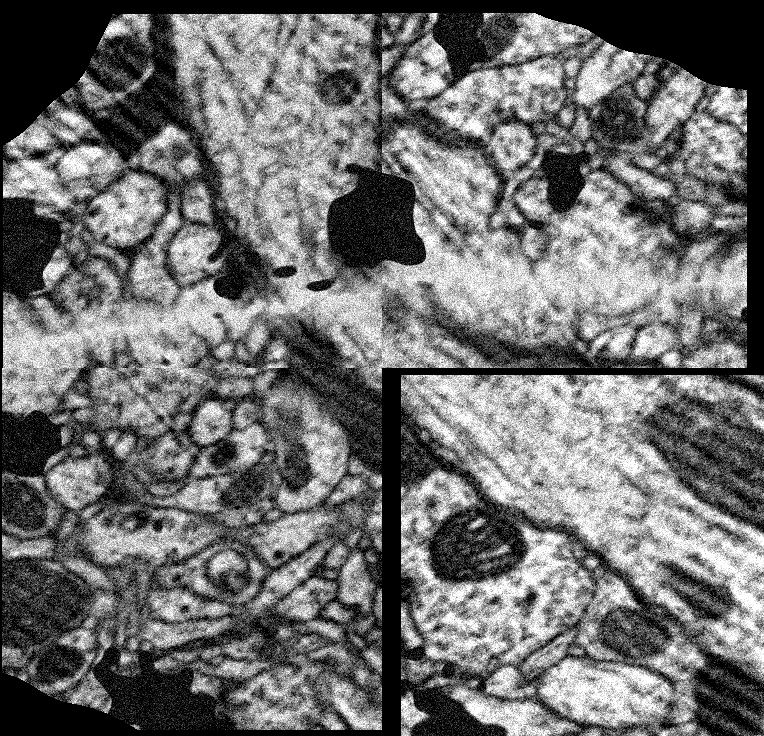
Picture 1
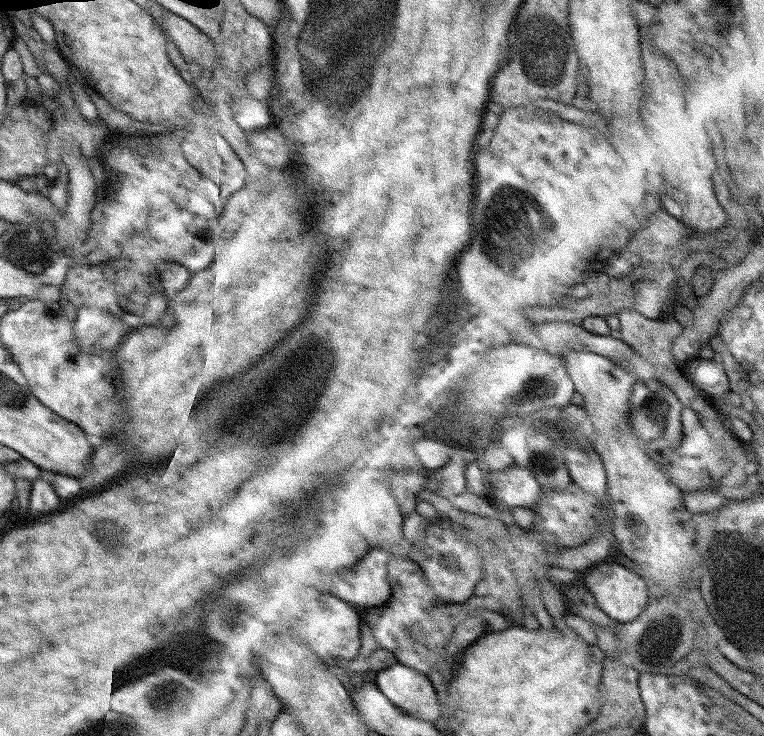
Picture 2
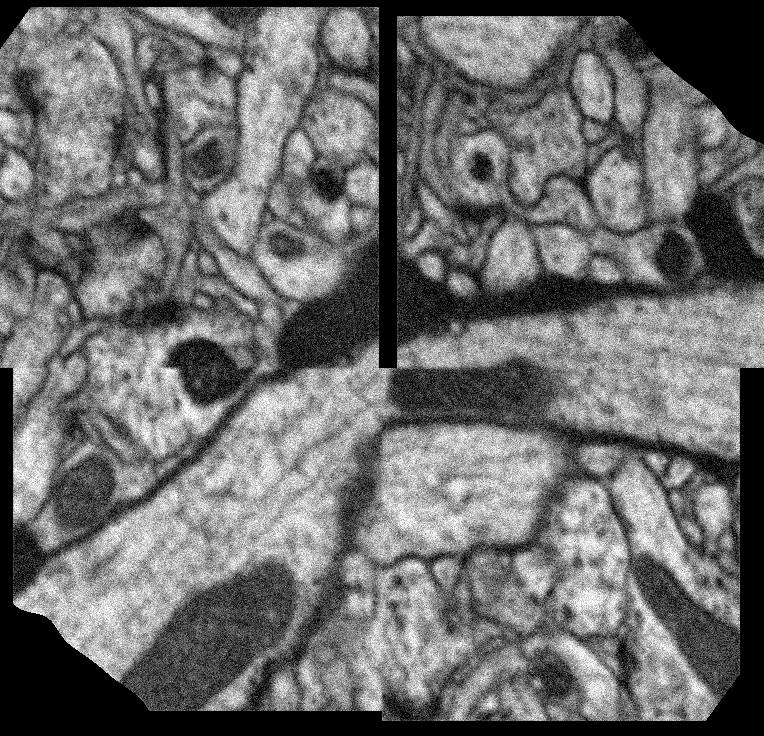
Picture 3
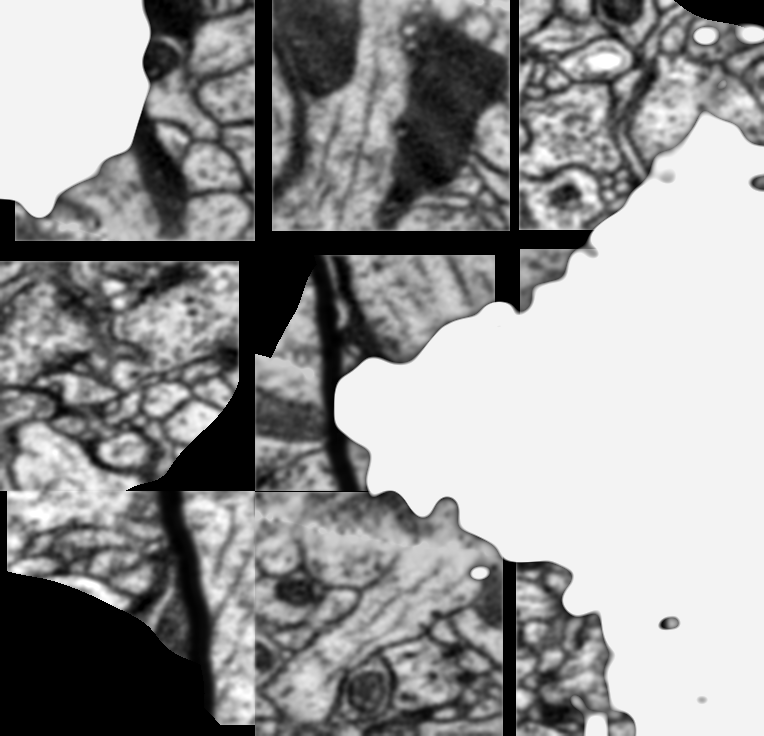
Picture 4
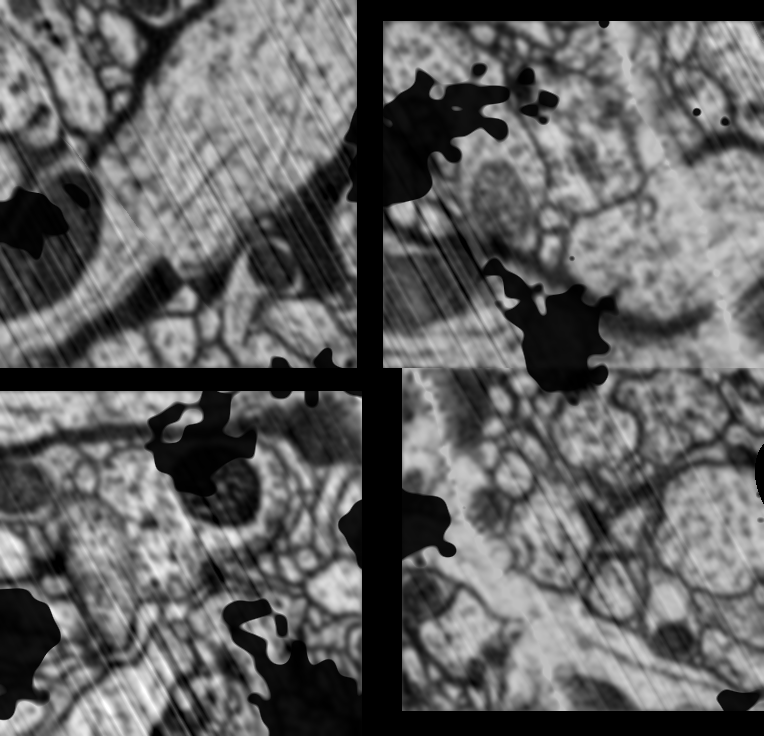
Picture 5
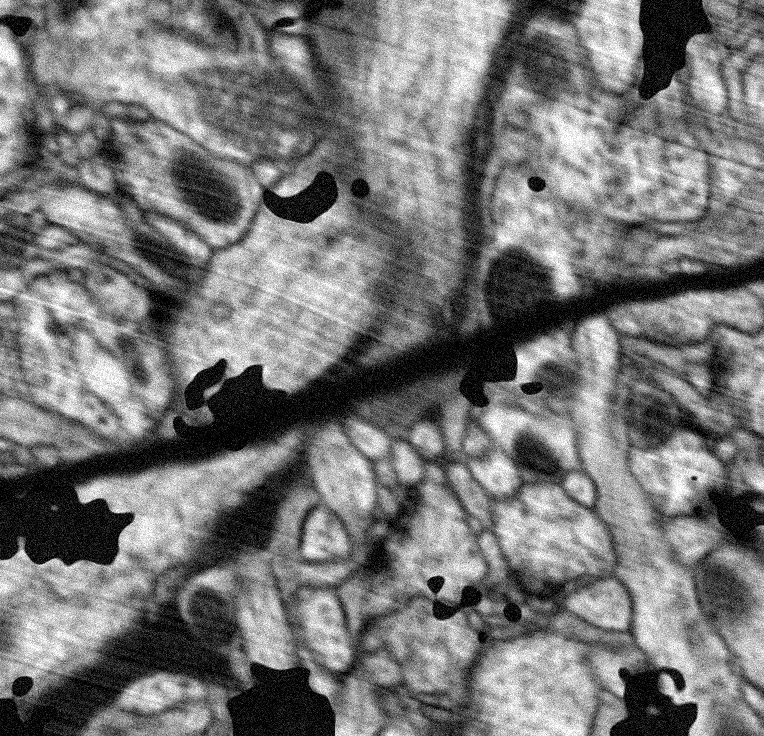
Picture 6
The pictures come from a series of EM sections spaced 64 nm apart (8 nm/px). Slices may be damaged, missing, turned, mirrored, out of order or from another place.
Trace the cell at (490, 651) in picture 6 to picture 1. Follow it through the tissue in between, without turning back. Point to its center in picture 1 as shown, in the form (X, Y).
(22, 358)

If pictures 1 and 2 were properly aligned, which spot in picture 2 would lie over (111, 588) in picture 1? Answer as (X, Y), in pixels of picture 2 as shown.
(708, 523)

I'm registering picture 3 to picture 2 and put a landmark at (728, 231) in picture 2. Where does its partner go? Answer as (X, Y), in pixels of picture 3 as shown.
(44, 262)

